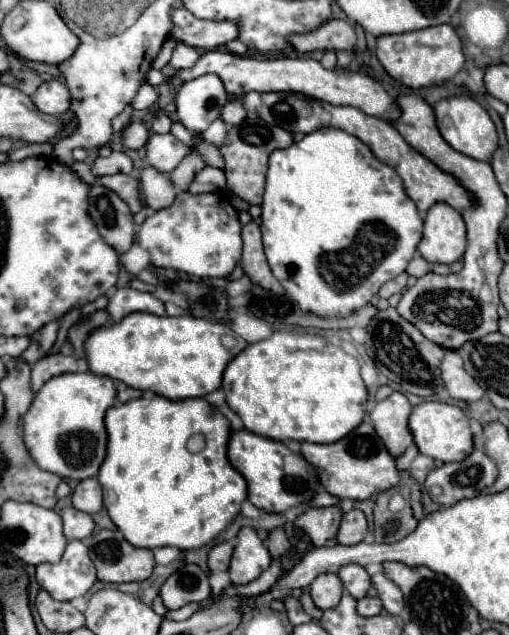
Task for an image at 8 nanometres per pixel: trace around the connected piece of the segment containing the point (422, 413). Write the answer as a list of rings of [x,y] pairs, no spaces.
[[[423,402],[413,408],[409,428],[419,452],[435,458],[437,462],[459,462],[473,452],[473,432],[467,414],[459,406],[443,402]]]

